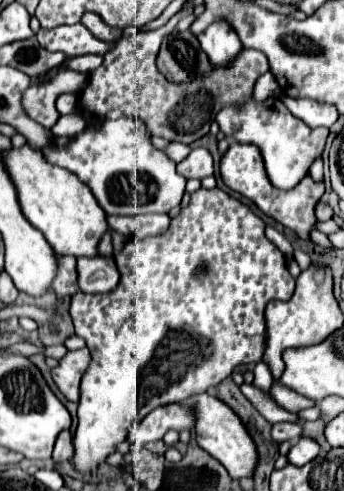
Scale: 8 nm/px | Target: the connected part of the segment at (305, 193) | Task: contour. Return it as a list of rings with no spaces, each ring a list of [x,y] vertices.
[[[230,143],[228,151],[224,153],[222,161],[220,161],[220,175],[222,181],[228,189],[240,193],[242,197],[250,199],[264,215],[272,217],[274,221],[282,223],[284,227],[292,229],[300,239],[308,239],[310,231],[316,225],[316,215],[314,215],[314,207],[319,202],[325,191],[323,182],[315,182],[309,174],[304,177],[301,182],[293,189],[284,191],[276,189],[270,179],[266,177],[264,165],[262,165],[262,155],[258,153],[258,149],[254,149],[254,145],[236,145]]]

